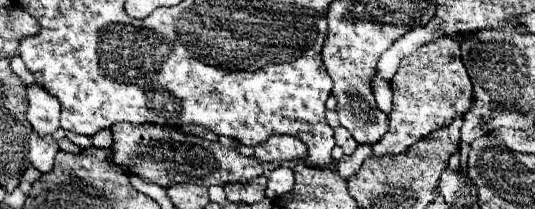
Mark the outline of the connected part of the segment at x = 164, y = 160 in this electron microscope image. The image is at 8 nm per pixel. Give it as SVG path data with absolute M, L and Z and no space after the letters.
M117 123L113 129L113 161L127 173L135 173L145 181L159 183L163 187L171 183L203 183L225 185L229 181L251 181L261 175L261 163L255 157L245 157L233 147L211 143L201 137L183 135L173 127L161 125L131 125Z

